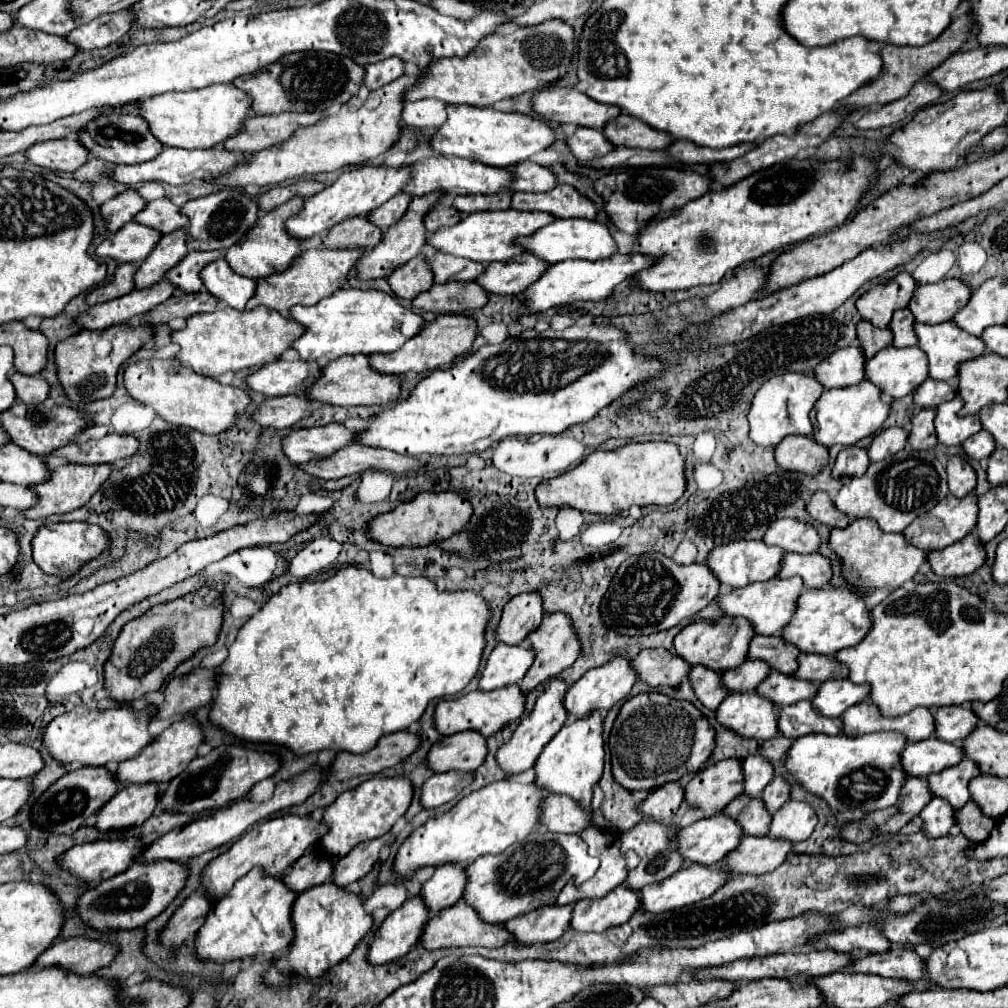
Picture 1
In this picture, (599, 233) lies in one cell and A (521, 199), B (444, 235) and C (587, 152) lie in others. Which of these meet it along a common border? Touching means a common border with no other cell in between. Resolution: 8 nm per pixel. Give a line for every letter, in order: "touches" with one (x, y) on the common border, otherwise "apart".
A: touches (577, 217)
B: touches (530, 235)
C: apart

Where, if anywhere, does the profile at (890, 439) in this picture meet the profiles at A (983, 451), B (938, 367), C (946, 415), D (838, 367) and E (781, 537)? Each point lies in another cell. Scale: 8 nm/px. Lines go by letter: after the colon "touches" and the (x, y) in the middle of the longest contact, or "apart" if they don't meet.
A: apart
B: apart
C: apart
D: apart
E: apart

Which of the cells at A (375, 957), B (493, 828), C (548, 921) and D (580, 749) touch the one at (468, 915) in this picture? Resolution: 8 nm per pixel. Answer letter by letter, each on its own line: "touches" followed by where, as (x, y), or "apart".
A: touches (421, 931)
B: apart
C: touches (508, 931)
D: apart

